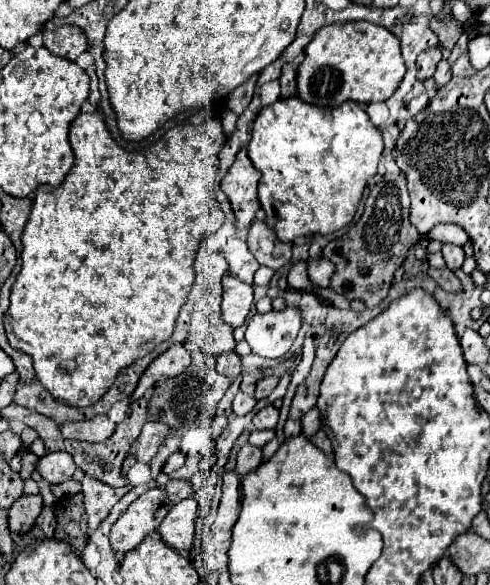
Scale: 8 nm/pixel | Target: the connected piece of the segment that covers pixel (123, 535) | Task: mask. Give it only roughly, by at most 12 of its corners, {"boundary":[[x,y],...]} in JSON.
{"boundary":[[159,487],[133,501],[111,527],[117,553],[135,549],[171,509]]}

